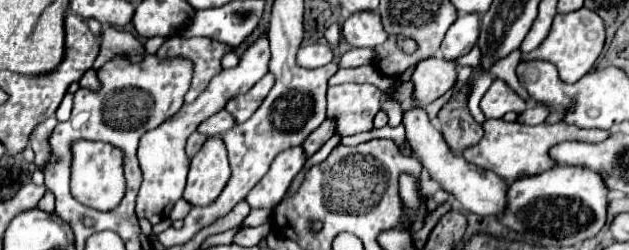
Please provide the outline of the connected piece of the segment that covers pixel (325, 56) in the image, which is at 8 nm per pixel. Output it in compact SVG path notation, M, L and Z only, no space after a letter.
M317 43L317 45L309 45L309 47L301 47L297 53L297 65L305 67L305 69L313 69L313 67L321 67L327 65L333 57L333 51L327 43Z

